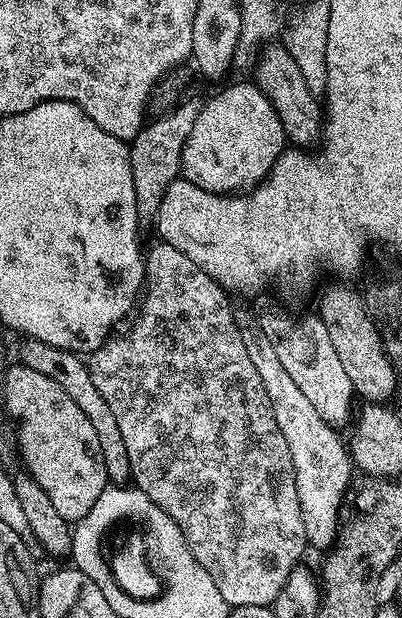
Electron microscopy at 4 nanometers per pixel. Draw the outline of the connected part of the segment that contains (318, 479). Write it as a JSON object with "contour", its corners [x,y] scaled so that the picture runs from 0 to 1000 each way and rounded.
{"contour":[[[587,497],[585,519],[600,537],[600,553],[609,553],[609,566],[619,571],[619,581],[629,586],[649,618],[659,618],[659,638],[669,644],[669,657],[679,657],[679,676],[689,676],[689,696],[699,696],[709,715],[719,722],[719,735],[729,739],[729,767],[739,773],[739,812],[749,812],[749,845],[759,845],[759,864],[766,882],[776,888],[821,888],[833,877],[833,867],[843,862],[843,827],[853,824],[853,807],[863,798],[863,788],[878,775],[878,749],[856,707],[843,707],[836,694],[799,670],[789,670],[786,660],[759,644],[759,636],[736,625],[729,612],[714,604],[697,586],[659,534],[649,534],[637,506],[614,498]]]}

